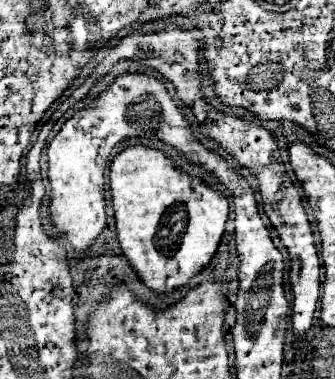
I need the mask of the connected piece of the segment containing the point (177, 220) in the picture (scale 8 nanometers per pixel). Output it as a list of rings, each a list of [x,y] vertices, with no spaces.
[[[144,146],[122,150],[110,166],[110,194],[122,254],[156,294],[186,286],[214,258],[226,230],[228,200],[174,168],[164,152]]]

